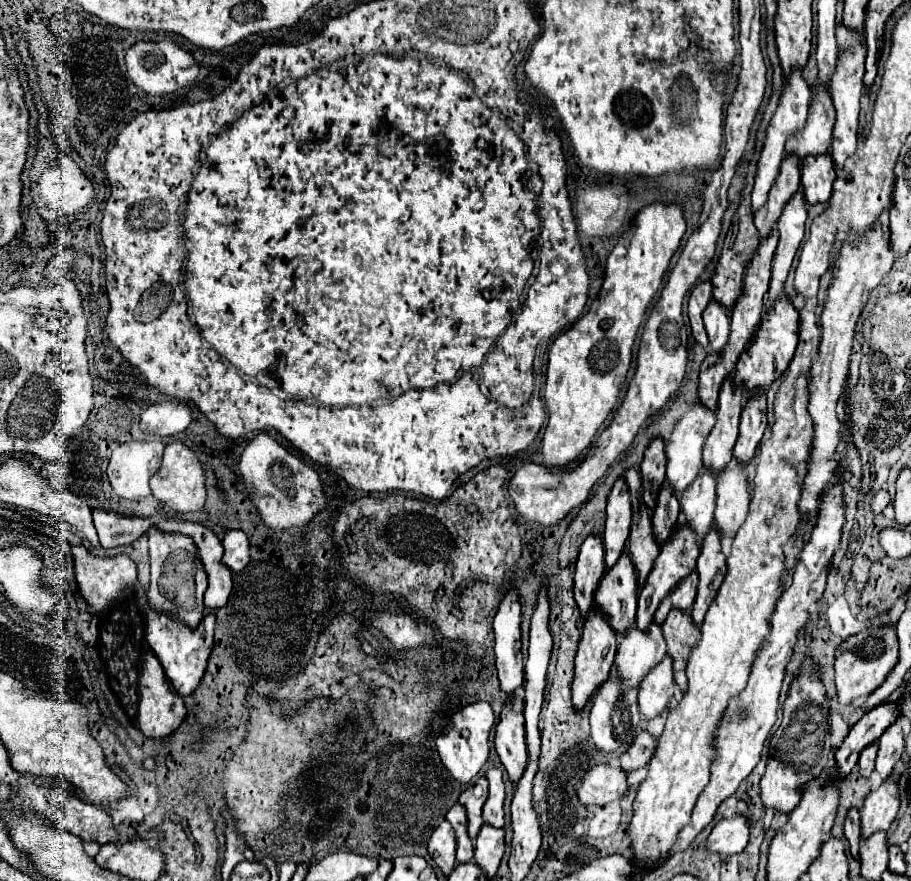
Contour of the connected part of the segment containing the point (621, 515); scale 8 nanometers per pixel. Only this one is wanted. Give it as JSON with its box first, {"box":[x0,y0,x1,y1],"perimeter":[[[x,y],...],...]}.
{"box":[605,478,631,568],"perimeter":[[[619,478],[607,498],[607,520],[605,520],[605,562],[611,568],[625,552],[625,542],[631,530],[631,500],[625,478]]]}

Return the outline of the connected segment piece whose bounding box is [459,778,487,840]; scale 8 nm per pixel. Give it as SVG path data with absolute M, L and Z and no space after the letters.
M481 778L475 786L469 786L467 790L461 792L459 796L459 804L465 806L467 810L467 818L469 818L469 838L475 840L479 834L479 828L483 824L483 816L481 816L481 808L487 800L487 784L485 778Z

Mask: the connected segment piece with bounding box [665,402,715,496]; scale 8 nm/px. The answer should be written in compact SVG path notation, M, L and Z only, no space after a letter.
M695 402L695 406L679 418L679 422L673 428L673 434L667 442L667 482L675 490L675 494L683 494L683 490L697 478L703 462L701 462L701 448L705 444L705 438L709 430L715 424L715 412L705 408L701 402Z

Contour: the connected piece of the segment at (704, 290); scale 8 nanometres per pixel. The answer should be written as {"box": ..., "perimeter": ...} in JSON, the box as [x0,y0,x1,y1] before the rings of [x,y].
{"box":[687,282,713,348],"perimeter":[[[699,282],[699,284],[693,286],[693,290],[691,290],[689,308],[687,308],[691,332],[693,332],[695,340],[697,340],[703,348],[709,348],[709,340],[707,340],[707,332],[705,332],[701,314],[703,314],[705,306],[709,304],[711,298],[713,298],[713,294],[711,294],[711,282]]]}

